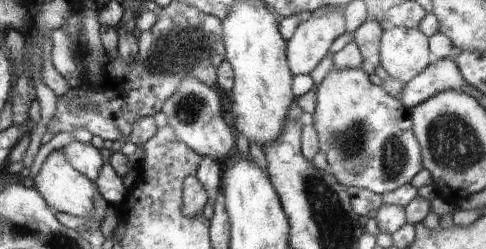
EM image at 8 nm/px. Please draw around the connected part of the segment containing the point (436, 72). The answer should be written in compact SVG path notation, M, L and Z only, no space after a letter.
M452 58L434 59L427 71L420 72L402 88L399 101L408 109L414 109L428 98L444 90L463 91L466 82L463 80Z

